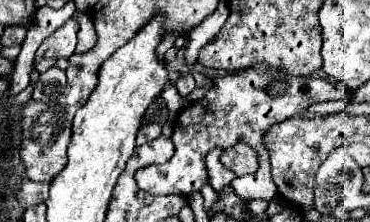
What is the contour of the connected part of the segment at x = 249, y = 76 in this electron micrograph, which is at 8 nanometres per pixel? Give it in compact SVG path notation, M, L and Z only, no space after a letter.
M254 64L250 68L238 70L234 74L224 74L212 78L212 86L206 96L198 102L188 104L174 120L172 142L176 146L174 156L166 164L144 166L136 172L136 184L150 194L182 194L190 196L200 192L204 184L210 182L206 168L206 154L214 148L228 148L234 144L248 144L258 152L260 168L254 174L238 176L232 180L232 188L238 198L250 200L266 200L270 202L276 194L272 176L270 176L270 160L266 160L266 148L262 148L262 132L270 128L270 124L288 120L302 110L306 110L314 102L324 100L352 100L352 92L340 90L338 84L332 84L322 78L306 78L306 76L290 76L280 68L272 68L266 64Z

